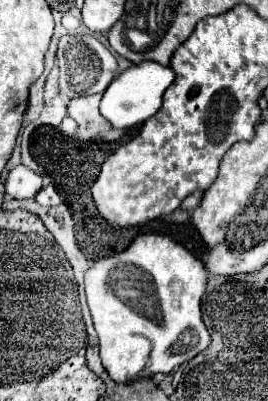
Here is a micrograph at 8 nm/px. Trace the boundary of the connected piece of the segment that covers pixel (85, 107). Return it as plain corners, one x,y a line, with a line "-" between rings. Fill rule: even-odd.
97,96
87,98
73,98
69,102
69,116
77,122
77,138
81,142
97,142
103,132
111,130
111,124
105,122
105,118
99,114
99,100

